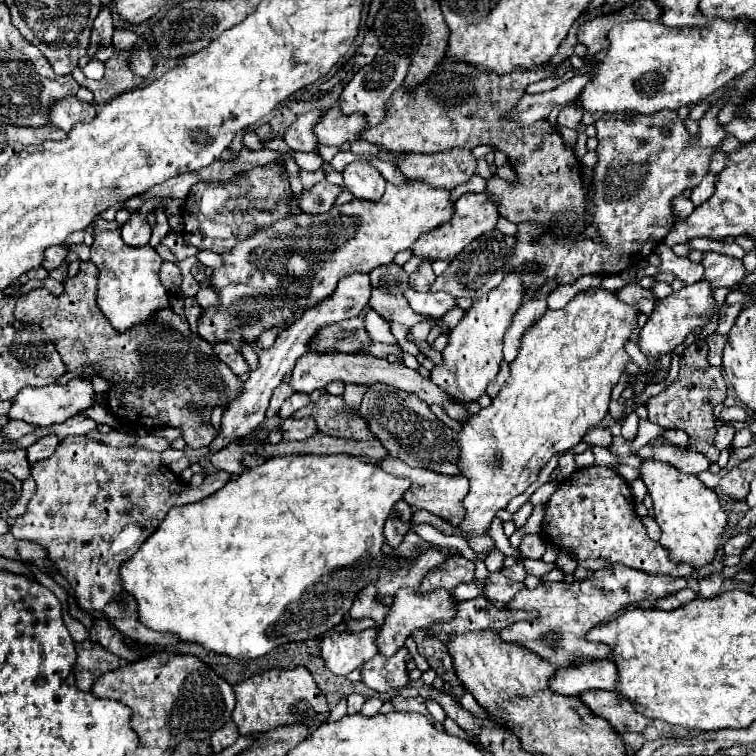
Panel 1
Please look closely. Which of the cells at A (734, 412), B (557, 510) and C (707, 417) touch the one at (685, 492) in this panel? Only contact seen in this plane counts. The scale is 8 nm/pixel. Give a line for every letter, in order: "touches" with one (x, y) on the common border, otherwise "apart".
A: apart
B: touches (671, 559)
C: apart

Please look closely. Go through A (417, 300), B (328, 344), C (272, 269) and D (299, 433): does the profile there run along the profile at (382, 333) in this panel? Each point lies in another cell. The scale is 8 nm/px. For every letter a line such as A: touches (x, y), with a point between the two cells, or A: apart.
A: apart
B: touches (366, 328)
C: apart
D: apart

